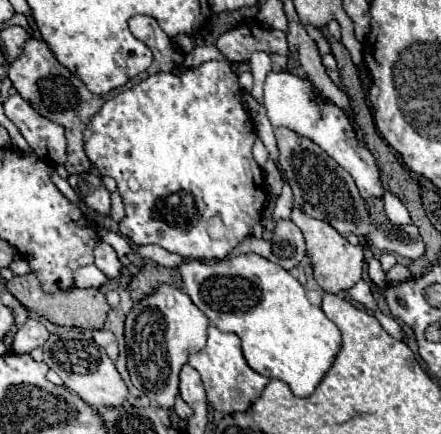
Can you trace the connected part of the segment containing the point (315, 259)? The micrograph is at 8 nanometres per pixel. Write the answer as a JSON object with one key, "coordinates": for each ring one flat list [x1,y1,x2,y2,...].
{"coordinates":[[301,211,301,221,295,221,301,231,303,237,307,241,307,255,311,259,311,265,317,269,315,271,315,281,329,293,337,293,341,289,349,289,353,287,359,279,361,279,361,271,363,271,363,247,361,245,351,245,345,237,341,237,327,221,321,219,311,219,309,215,305,215]]}

